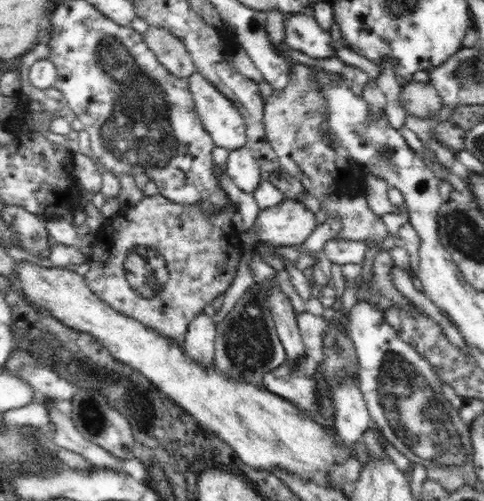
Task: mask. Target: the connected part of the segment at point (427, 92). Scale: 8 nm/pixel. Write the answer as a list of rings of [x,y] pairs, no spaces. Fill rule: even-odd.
[[[411,81],[402,87],[401,97],[407,111],[414,115],[426,117],[442,108],[442,99],[429,83]]]

